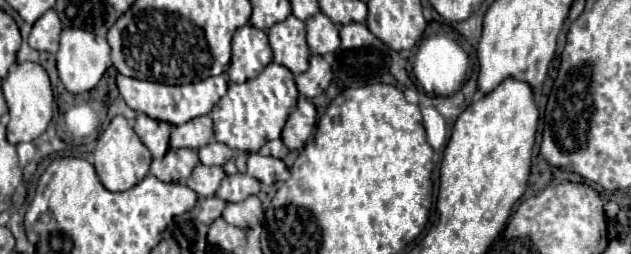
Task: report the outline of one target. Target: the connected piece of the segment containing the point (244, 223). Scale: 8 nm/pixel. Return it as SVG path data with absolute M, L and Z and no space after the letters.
M254 195L254 197L248 197L246 201L240 201L240 203L228 203L222 217L230 225L236 225L240 229L254 229L262 223L264 209L262 209L260 199Z

